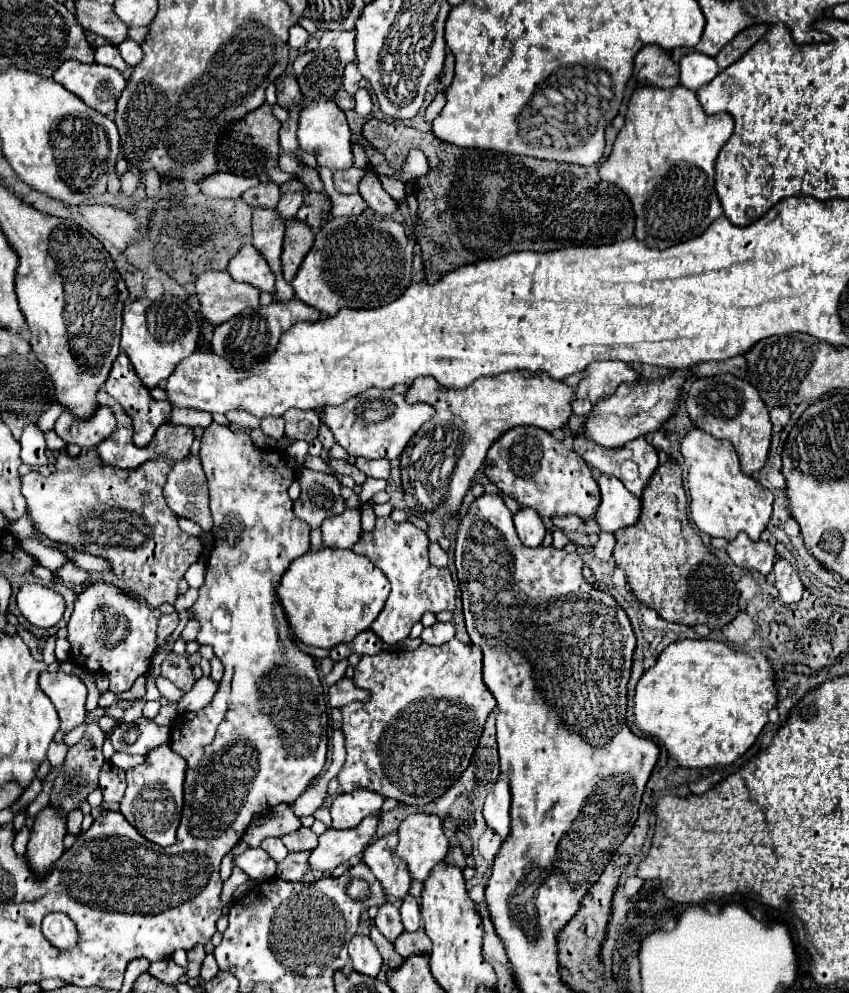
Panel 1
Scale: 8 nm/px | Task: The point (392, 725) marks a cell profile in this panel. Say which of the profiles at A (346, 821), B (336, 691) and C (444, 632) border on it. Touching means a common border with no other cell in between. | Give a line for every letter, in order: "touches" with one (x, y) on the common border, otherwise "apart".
A: touches (366, 789)
B: touches (358, 700)
C: touches (438, 644)

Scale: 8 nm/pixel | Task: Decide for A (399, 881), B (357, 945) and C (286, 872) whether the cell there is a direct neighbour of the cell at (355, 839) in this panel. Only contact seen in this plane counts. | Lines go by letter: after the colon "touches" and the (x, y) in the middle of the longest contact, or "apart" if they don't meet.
A: touches (363, 849)
B: apart
C: touches (314, 866)

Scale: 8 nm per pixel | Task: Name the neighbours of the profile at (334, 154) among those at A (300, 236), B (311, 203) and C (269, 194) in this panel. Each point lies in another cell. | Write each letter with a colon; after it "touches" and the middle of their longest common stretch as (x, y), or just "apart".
A: apart
B: apart
C: apart

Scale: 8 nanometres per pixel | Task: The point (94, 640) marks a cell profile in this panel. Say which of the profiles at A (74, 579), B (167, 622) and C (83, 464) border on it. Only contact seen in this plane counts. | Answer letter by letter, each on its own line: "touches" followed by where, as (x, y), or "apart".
A: touches (84, 584)
B: touches (156, 632)
C: touches (143, 601)

